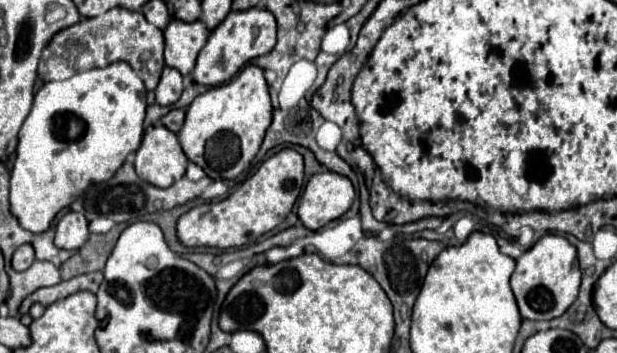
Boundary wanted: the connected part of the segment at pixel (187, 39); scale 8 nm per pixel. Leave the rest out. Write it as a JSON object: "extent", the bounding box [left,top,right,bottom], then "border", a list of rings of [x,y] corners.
{"extent":[165,20,209,76],"border":[[[171,20],[165,32],[165,64],[179,70],[183,76],[193,72],[199,50],[209,38],[207,26],[197,22]]]}

